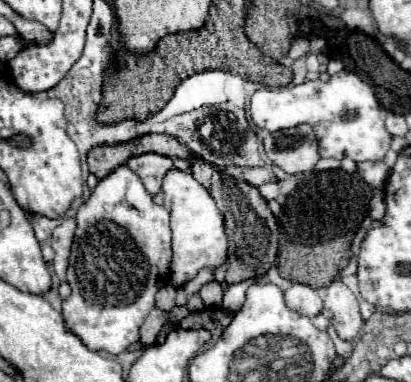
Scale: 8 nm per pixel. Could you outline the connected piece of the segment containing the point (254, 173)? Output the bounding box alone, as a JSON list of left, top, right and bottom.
[225,167,279,187]

